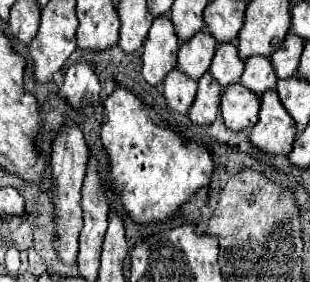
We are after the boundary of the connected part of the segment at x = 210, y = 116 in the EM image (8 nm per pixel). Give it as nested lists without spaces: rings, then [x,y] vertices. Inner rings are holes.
[[[206,72],[198,80],[198,94],[190,108],[190,120],[194,124],[214,122],[220,112],[220,96],[222,96],[222,88],[218,86],[218,82],[214,82],[214,78],[210,78],[210,72]]]

